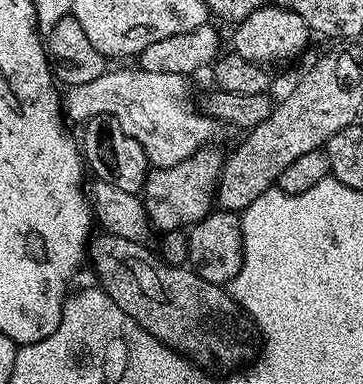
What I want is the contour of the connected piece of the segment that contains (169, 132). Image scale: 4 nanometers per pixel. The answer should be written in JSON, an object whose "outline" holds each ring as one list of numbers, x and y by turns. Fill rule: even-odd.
{"outline":[[106,69,95,81,67,88,62,111,77,125,87,123,95,115,108,116,120,126,122,133,134,137,134,141,142,145,142,153,146,153,152,167,173,167,178,161,186,161,186,157,205,150,218,130,216,120,201,108,201,112,196,108,192,87,188,83,191,83,189,76,178,73]]}

